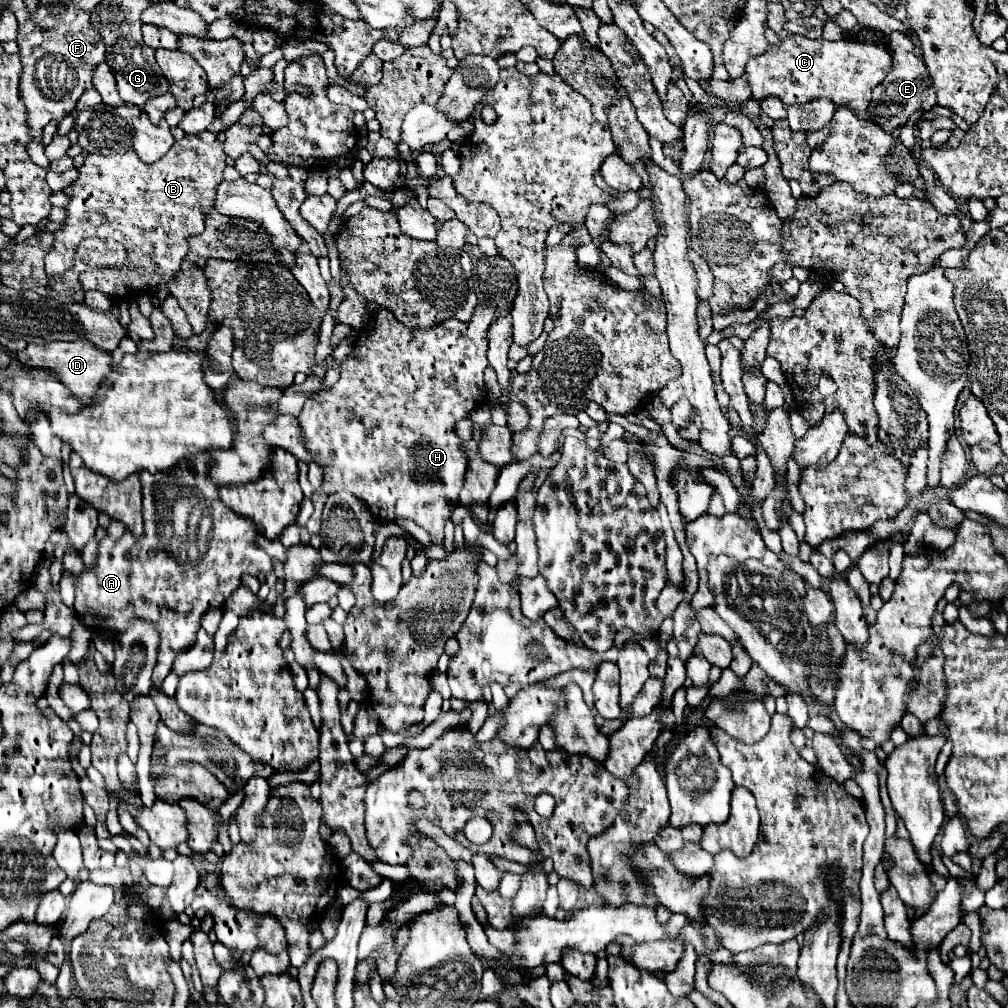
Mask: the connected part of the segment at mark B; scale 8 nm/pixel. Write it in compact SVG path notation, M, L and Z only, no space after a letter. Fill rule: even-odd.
M185 136L183 140L177 140L167 152L167 156L155 164L143 164L135 154L135 150L127 150L123 154L87 154L79 180L65 190L69 198L69 204L65 206L67 218L63 222L63 228L53 232L53 246L45 254L45 272L49 276L59 276L71 270L79 242L89 236L99 236L121 242L127 250L127 262L119 270L93 270L80 274L79 280L85 292L97 290L103 292L105 296L123 300L131 298L133 294L143 294L145 288L157 288L159 284L169 284L181 272L181 260L187 256L187 246L189 246L187 240L205 230L205 216L213 210L215 186L223 180L225 158L227 154L223 152L223 142L215 140L207 144L199 136ZM185 142L201 146L185 150Z

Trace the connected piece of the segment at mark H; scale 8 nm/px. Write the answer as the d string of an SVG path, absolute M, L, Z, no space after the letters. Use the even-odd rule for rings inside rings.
M485 300L469 322L447 320L421 330L403 326L392 312L380 308L363 328L366 334L361 334L363 340L356 343L355 352L341 364L339 380L307 400L299 414L305 446L325 472L329 472L329 466L339 468L343 478L351 482L351 492L373 510L375 518L409 518L425 528L435 544L443 544L445 522L465 484L467 452L455 424L467 418L475 406L485 404L483 370L489 366L485 332L495 316L495 304Z

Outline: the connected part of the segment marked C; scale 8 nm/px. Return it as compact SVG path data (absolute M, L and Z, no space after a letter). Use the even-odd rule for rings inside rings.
M789 36L781 46L771 46L765 54L751 58L745 66L749 86L755 100L777 96L785 104L805 104L815 98L829 98L835 106L849 110L867 110L873 88L883 82L891 70L891 54L883 44L867 44L857 38L837 42L809 40L805 36Z

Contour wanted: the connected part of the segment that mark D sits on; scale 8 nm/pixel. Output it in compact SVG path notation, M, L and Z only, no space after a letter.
M29 342L24 350L16 353L17 360L27 368L41 368L53 372L77 398L93 398L99 390L107 372L111 372L111 356L89 342L47 342L35 344Z

